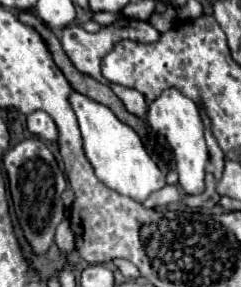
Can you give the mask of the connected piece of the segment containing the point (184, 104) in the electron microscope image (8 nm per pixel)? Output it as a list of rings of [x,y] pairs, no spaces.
[[[169,88],[165,90],[155,102],[149,104],[149,126],[163,134],[169,142],[169,146],[173,148],[175,154],[175,162],[177,162],[177,174],[179,174],[179,186],[183,188],[185,194],[201,194],[205,190],[205,166],[209,160],[209,152],[205,146],[205,128],[203,128],[203,120],[199,114],[199,108],[193,100],[189,100],[187,96],[183,96],[179,90]]]

